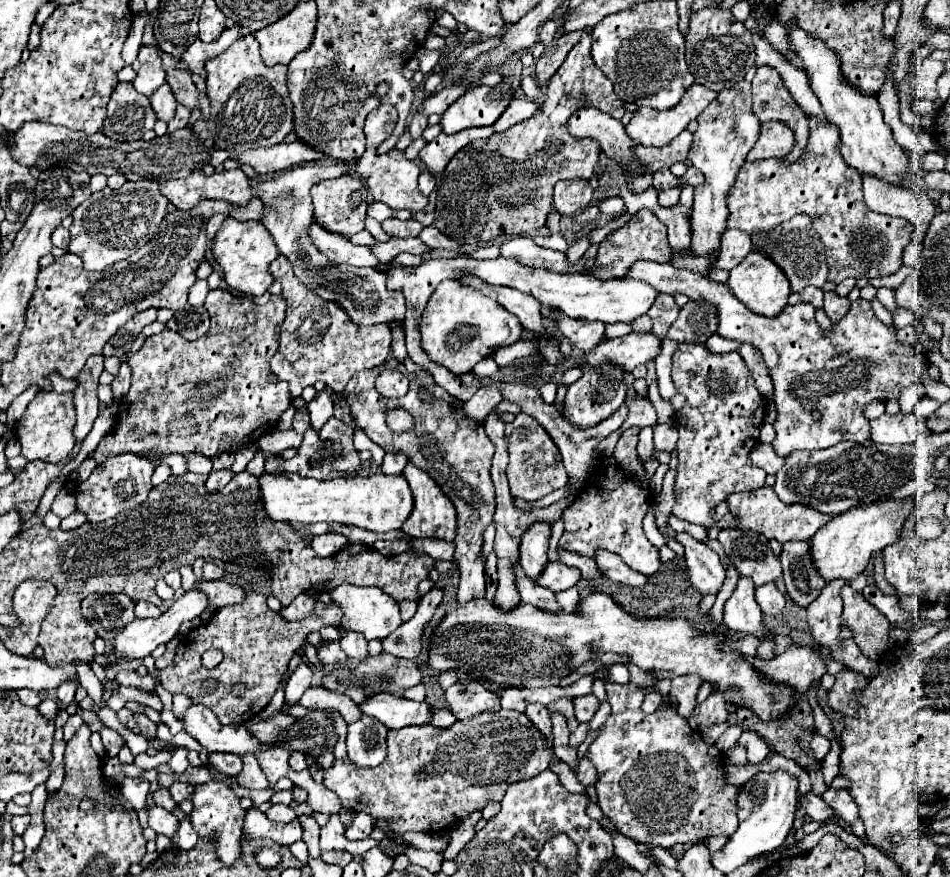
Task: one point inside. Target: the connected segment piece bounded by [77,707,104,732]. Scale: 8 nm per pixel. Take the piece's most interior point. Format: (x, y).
(89, 717)

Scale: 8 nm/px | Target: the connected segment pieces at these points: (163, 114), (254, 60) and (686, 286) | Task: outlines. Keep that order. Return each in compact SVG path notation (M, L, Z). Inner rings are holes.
M164 83L160 89L156 89L150 95L150 105L152 105L152 109L154 109L154 113L156 113L158 119L170 121L174 117L178 103L176 103L176 99L174 99L168 83Z
M252 35L240 37L230 49L220 53L218 57L212 57L206 61L206 93L210 97L212 117L210 121L196 121L194 133L198 133L202 139L212 139L218 149L224 149L236 157L238 153L244 153L252 147L270 147L274 143L284 141L284 137L294 129L294 105L290 105L290 95L286 89L286 65L274 65L268 67L260 59L260 47L258 41Z
M636 261L626 277L640 279L666 295L682 293L692 301L714 305L718 311L718 335L760 349L774 381L778 417L774 421L776 439L772 447L776 455L786 457L798 449L826 449L840 441L868 441L870 421L864 417L864 407L874 401L894 401L902 389L920 379L916 373L916 347L900 343L896 339L898 327L882 323L862 297L850 305L846 317L832 327L830 335L822 335L814 321L814 307L806 303L786 305L776 317L762 317L736 301L726 283L710 281L694 271L676 269L670 263ZM814 409L822 413L818 423L812 419Z

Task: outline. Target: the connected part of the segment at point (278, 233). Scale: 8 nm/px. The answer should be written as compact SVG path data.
M332 161L328 165L310 165L310 167L294 167L284 175L262 181L258 185L258 197L266 205L266 213L262 217L264 227L270 231L272 239L278 245L280 255L288 257L294 265L296 277L308 287L314 289L322 299L336 301L356 325L376 325L376 323L398 323L404 325L406 315L406 299L398 291L390 291L386 287L388 273L366 269L366 267L352 267L352 265L334 265L330 263L310 241L306 229L314 223L314 207L310 199L310 187L322 179L340 177L348 171L350 165L338 165Z

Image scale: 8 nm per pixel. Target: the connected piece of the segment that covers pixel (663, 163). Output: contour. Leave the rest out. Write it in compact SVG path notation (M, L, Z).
M682 131L666 147L644 147L644 145L636 145L632 149L632 153L636 155L636 159L642 165L644 173L656 173L660 169L668 169L670 165L674 165L678 161L684 161L690 145L692 145L692 135L688 131Z

